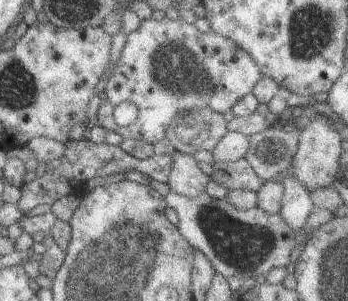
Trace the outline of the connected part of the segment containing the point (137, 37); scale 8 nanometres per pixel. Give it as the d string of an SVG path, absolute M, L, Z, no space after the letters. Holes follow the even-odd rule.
M150 17L141 20L137 29L133 29L127 35L119 60L112 67L111 74L105 83L105 89L102 92L105 99L97 109L93 124L103 128L105 133L112 131L119 134L121 138L130 138L153 145L165 137L167 127L173 124L179 112L189 111L193 107L207 107L216 113L225 113L231 110L233 103L251 92L259 77L259 69L255 61L249 57L249 53L245 53L241 47L220 34L211 31L200 33L193 24L186 23L182 18L163 17L157 21ZM121 101L129 101L137 109L135 121L125 126L117 126L111 119L113 107Z

